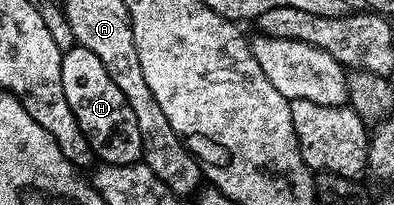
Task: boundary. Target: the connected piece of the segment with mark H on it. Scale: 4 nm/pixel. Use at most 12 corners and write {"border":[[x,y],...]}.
{"border":[[86,47],[62,53],[63,94],[94,157],[142,159],[131,106]]}

